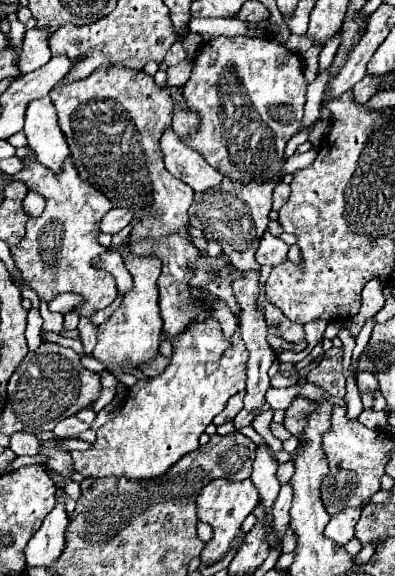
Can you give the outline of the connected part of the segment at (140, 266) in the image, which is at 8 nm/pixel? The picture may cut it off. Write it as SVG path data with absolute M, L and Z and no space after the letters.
M127 253L125 265L133 275L133 289L123 297L121 307L99 327L99 341L93 349L93 357L99 359L113 375L125 375L121 363L129 363L133 369L141 369L141 365L157 359L163 325L157 305L157 277L161 271L161 261L157 257L135 257Z

